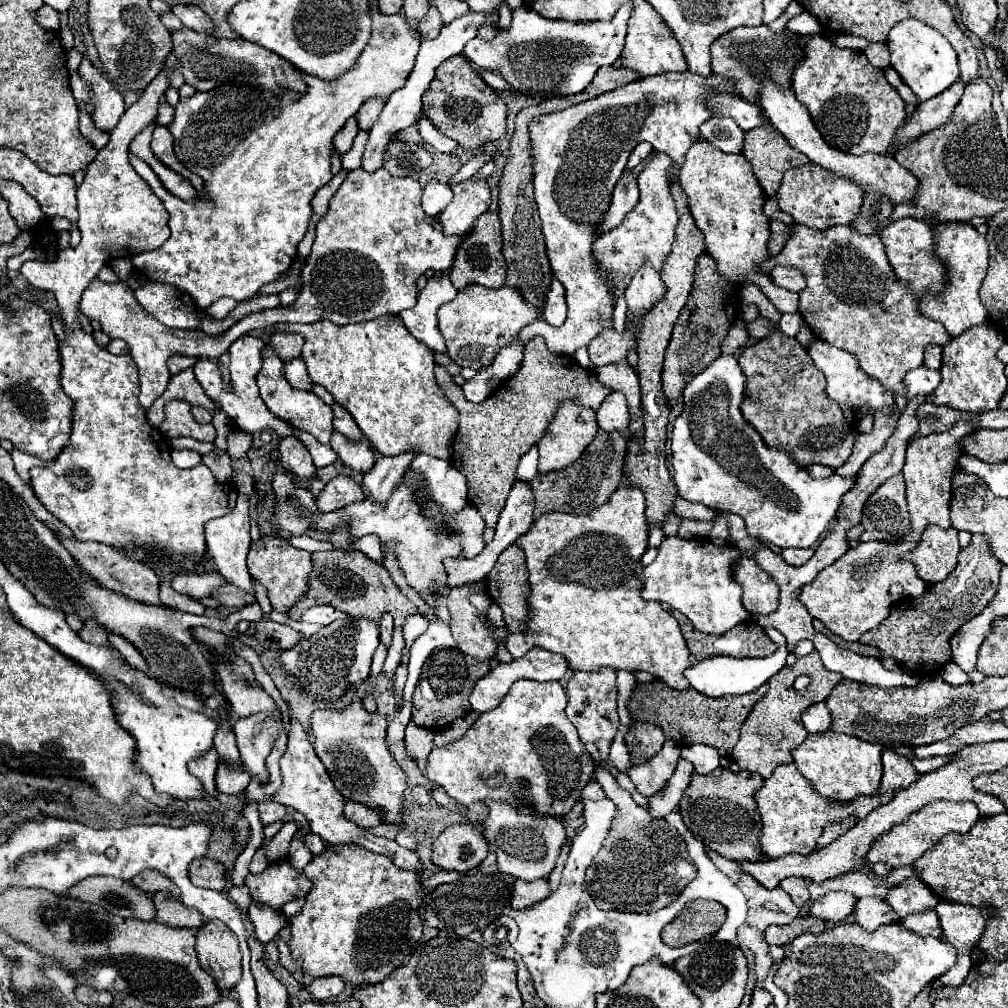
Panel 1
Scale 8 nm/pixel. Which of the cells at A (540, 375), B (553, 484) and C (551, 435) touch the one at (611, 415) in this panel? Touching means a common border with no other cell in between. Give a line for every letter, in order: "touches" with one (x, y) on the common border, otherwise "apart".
A: touches (603, 399)
B: touches (611, 431)
C: touches (596, 420)

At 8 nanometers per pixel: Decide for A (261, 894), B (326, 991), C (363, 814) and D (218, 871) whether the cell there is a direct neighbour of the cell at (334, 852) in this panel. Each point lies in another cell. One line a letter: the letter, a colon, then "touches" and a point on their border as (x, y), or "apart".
A: touches (309, 882)
B: touches (332, 975)
C: apart
D: apart

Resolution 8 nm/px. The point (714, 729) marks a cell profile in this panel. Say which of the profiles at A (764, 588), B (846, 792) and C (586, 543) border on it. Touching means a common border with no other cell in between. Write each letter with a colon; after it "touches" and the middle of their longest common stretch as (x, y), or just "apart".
A: apart
B: apart
C: touches (670, 686)

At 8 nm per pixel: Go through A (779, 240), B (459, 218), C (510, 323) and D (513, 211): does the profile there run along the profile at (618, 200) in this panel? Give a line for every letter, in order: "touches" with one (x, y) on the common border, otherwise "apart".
A: apart
B: apart
C: apart
D: apart

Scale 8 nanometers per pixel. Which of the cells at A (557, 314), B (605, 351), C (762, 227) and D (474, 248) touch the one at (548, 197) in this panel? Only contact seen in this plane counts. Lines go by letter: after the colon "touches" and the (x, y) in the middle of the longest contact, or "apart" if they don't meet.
A: touches (566, 305)
B: touches (599, 335)
C: touches (685, 157)
D: apart

